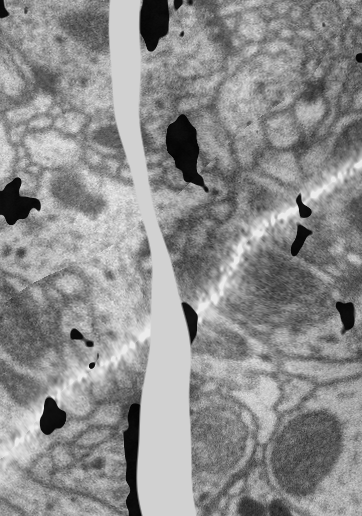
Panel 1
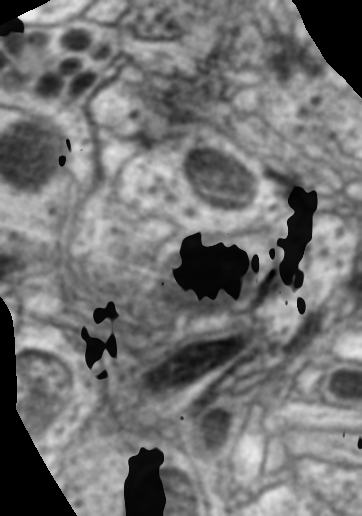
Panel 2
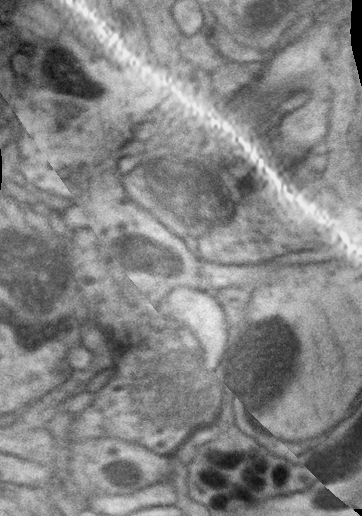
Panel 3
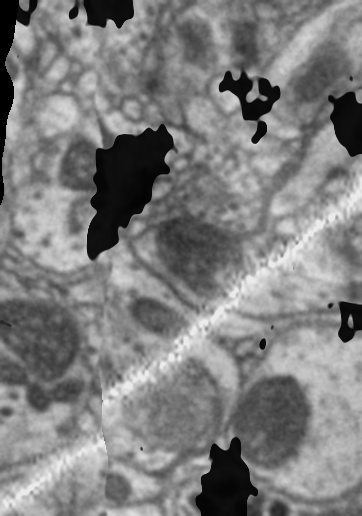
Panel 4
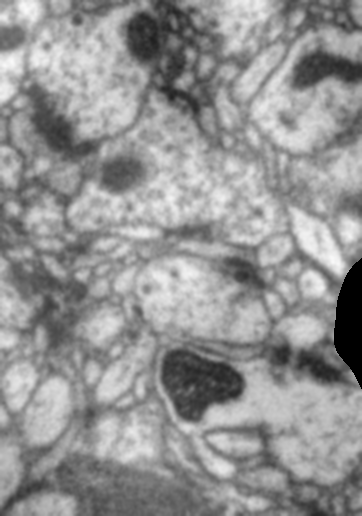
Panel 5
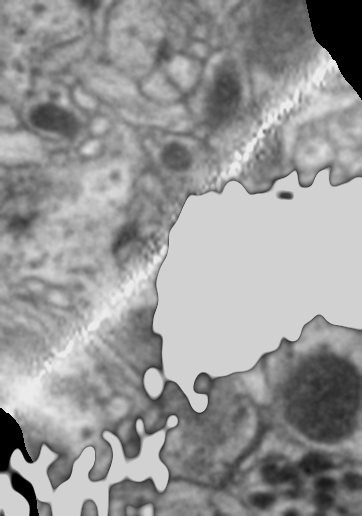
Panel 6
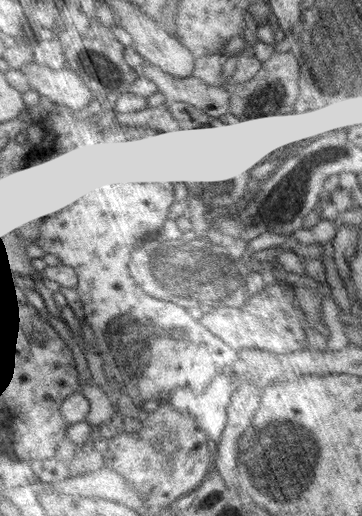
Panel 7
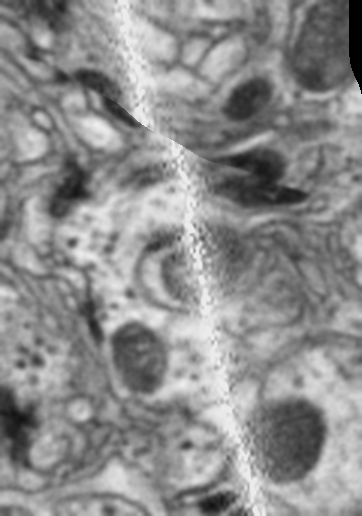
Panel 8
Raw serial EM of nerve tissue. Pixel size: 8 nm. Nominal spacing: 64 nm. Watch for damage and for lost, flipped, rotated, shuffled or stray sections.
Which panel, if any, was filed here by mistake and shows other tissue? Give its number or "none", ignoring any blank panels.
5

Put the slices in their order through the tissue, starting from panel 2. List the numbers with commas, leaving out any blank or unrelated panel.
2, 8, 7, 6, 1, 3, 4

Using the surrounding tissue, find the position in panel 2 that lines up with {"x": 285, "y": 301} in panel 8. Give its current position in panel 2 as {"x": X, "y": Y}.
{"x": 102, "y": 276}

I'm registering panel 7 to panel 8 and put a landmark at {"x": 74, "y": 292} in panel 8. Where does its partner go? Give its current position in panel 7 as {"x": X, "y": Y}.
{"x": 64, "y": 292}

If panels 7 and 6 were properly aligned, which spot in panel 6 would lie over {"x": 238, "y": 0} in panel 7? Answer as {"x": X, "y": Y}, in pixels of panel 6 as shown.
{"x": 161, "y": 4}

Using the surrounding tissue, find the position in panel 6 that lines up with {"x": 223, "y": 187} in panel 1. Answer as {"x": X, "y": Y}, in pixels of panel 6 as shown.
{"x": 137, "y": 160}

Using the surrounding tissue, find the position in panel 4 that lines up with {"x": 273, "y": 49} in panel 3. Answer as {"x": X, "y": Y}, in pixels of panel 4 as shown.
{"x": 314, "y": 126}

